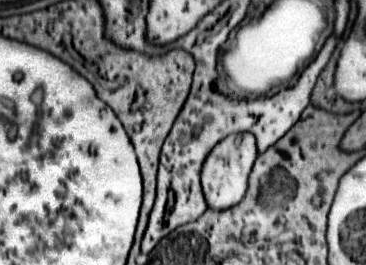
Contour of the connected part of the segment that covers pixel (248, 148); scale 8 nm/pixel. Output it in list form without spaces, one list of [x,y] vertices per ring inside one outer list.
[[[232,134],[226,136],[222,142],[218,142],[218,146],[214,146],[214,150],[206,156],[206,162],[202,164],[200,174],[202,192],[208,208],[226,210],[230,206],[236,206],[244,198],[248,188],[248,174],[252,170],[256,156],[258,156],[256,140],[252,134]]]

